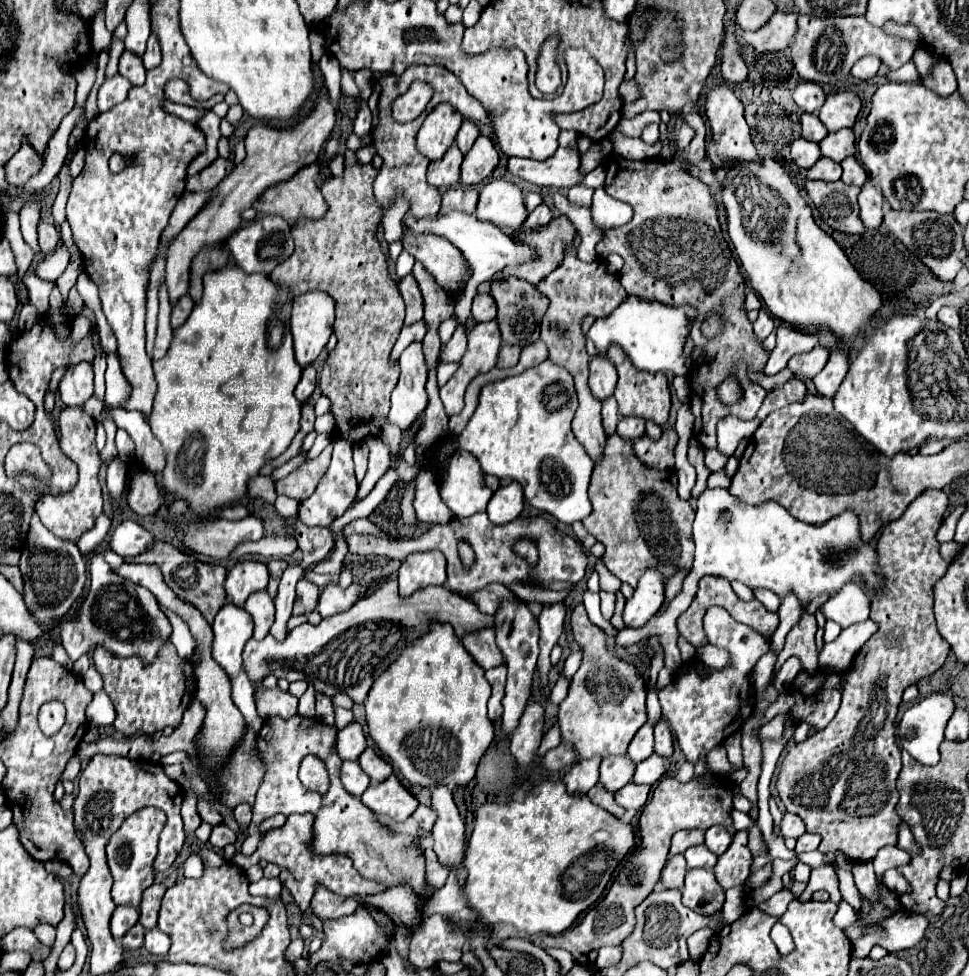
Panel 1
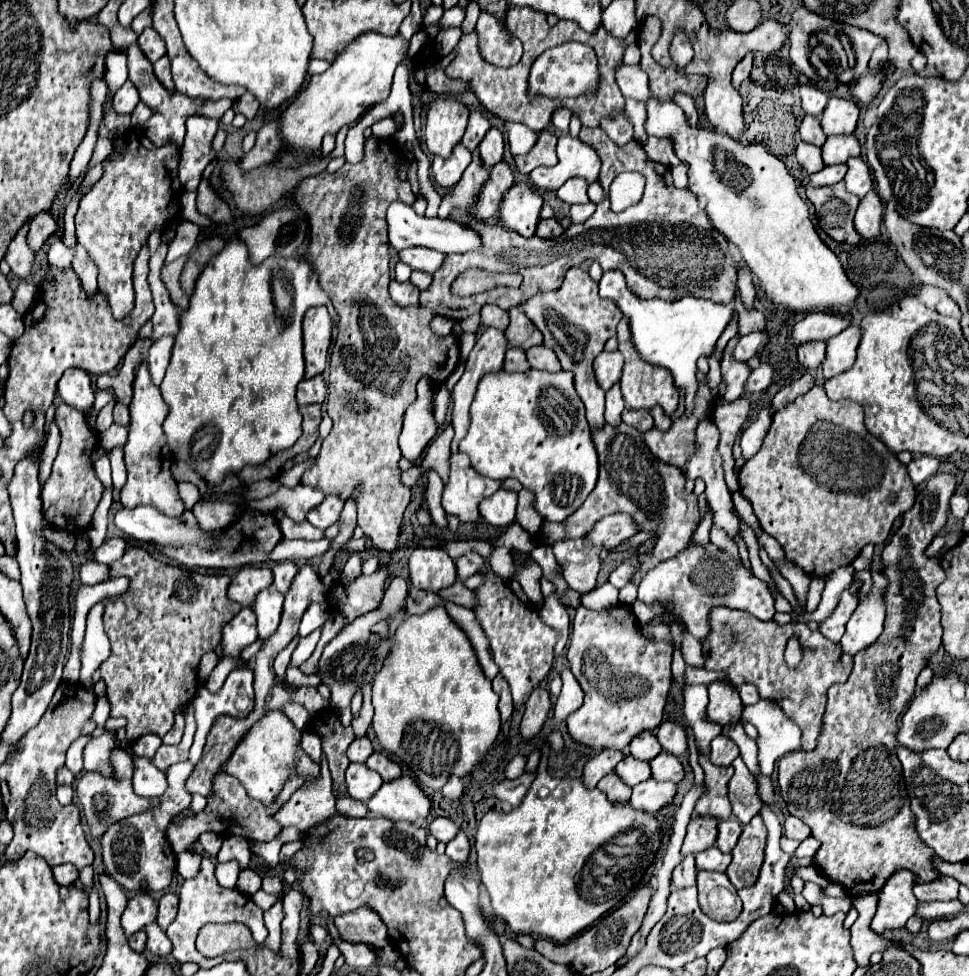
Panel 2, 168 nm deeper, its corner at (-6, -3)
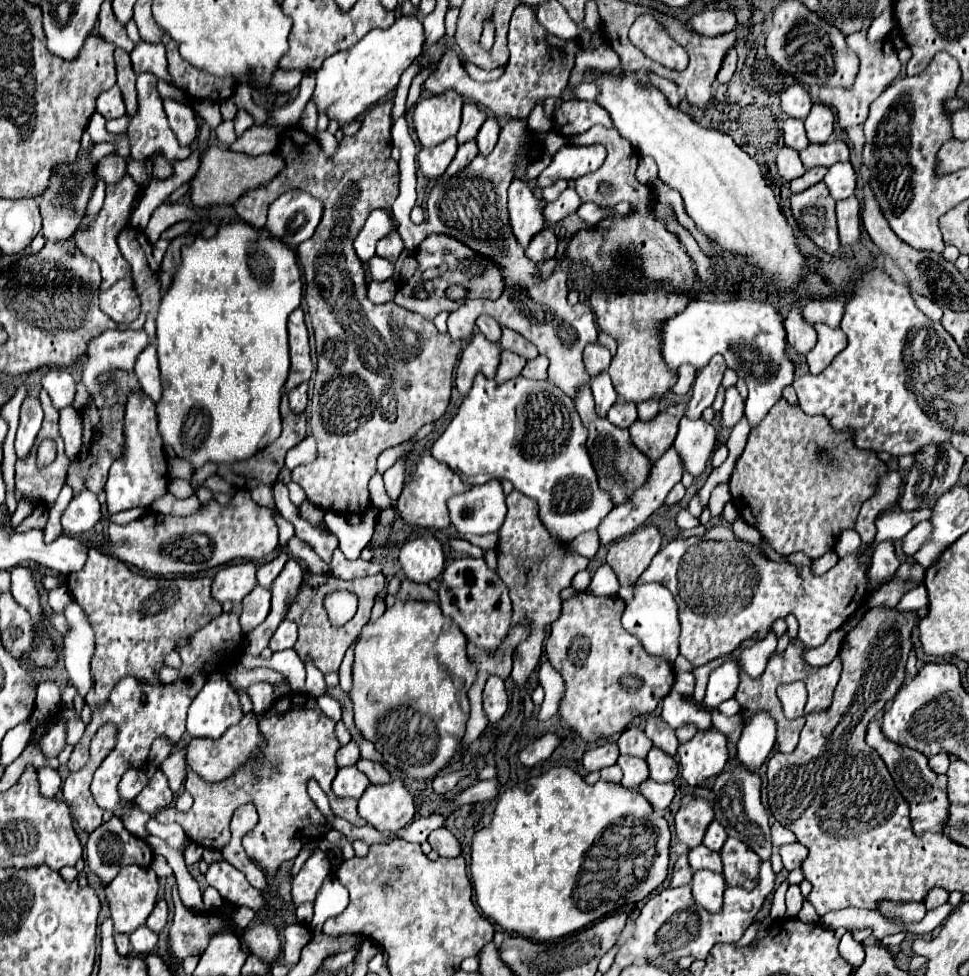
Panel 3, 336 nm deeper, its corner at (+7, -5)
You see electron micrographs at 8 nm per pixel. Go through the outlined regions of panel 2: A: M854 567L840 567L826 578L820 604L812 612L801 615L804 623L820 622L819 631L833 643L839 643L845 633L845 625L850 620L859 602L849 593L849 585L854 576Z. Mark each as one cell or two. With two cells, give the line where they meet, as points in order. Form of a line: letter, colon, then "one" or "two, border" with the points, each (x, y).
A: two, border (848, 588), (840, 595), (834, 610), (820, 622)

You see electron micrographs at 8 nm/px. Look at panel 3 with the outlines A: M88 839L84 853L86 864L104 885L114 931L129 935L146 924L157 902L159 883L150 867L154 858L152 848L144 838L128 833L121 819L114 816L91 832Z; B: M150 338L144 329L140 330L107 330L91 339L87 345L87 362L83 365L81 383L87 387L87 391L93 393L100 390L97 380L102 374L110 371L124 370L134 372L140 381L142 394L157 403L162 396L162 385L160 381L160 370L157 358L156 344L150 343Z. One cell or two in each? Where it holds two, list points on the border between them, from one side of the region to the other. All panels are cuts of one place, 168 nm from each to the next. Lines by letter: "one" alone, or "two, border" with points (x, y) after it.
A: two, border (149, 867), (137, 865), (124, 866), (104, 886)
B: two, border (150, 344), (136, 358), (133, 370)

